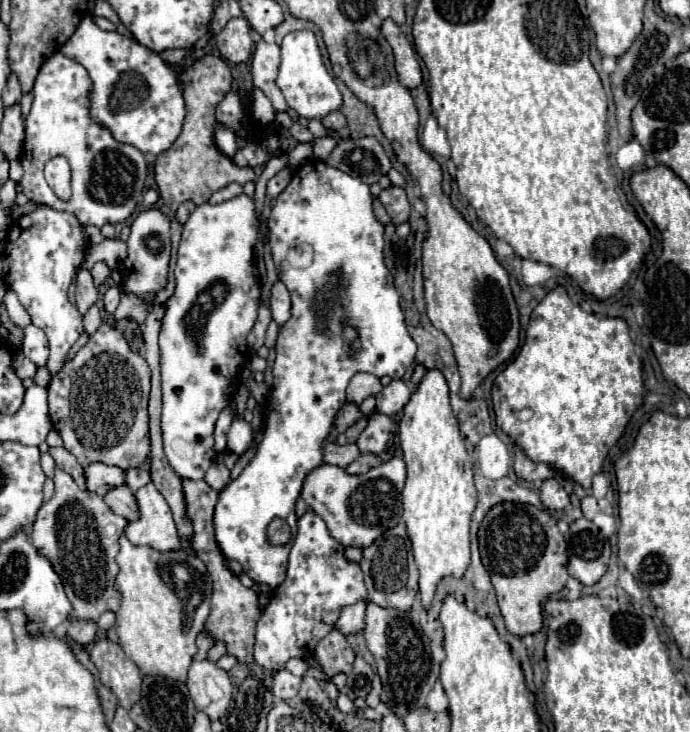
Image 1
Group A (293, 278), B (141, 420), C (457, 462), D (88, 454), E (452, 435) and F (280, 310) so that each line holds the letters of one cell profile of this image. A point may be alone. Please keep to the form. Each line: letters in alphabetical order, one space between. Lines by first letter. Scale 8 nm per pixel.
A
B D
C E
F

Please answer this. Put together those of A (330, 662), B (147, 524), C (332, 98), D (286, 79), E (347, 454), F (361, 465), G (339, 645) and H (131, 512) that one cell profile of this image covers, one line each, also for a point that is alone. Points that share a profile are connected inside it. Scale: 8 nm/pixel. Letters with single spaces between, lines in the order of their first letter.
A G
B
C D
E
F
H

